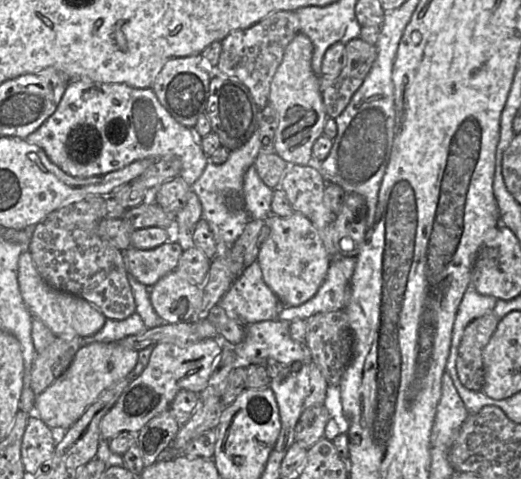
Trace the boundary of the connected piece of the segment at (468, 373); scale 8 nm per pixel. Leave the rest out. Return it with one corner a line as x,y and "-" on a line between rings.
492,311
474,319
464,330
458,347
456,371
463,386
469,390
481,391
483,388
485,369
482,352
500,320

